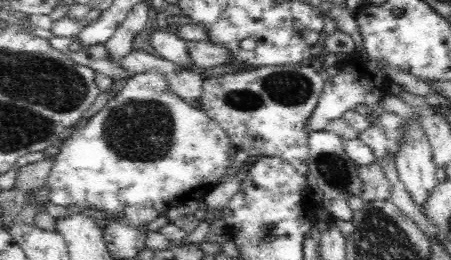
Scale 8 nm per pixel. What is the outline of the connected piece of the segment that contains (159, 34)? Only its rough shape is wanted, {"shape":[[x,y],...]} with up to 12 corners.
{"shape":[[166,32],[150,34],[150,46],[160,58],[195,70],[188,42]]}

